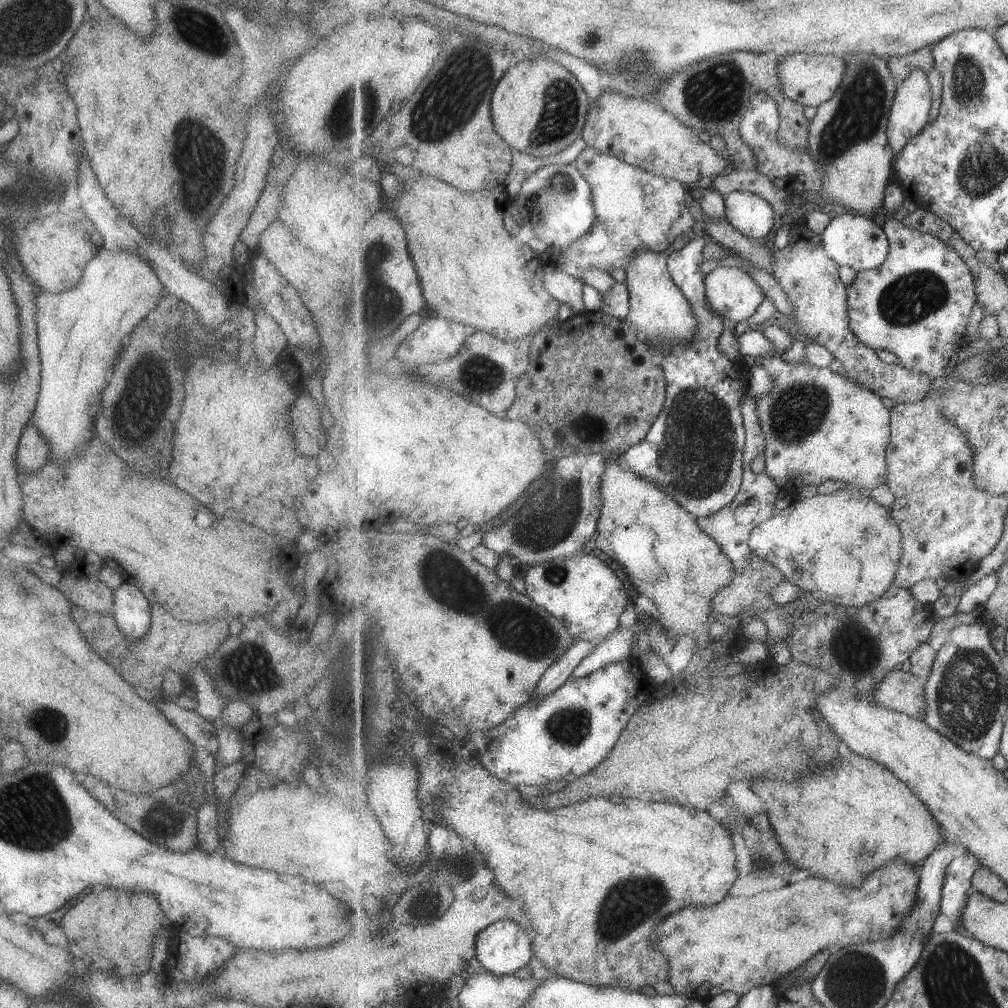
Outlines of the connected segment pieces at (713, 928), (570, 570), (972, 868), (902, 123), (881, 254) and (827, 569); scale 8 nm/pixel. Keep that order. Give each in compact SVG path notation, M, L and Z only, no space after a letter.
M899 858L890 860L880 869L873 871L859 888L845 888L843 885L831 884L831 881L824 878L808 876L797 883L772 891L761 891L752 897L727 896L719 904L683 908L681 912L673 912L673 916L667 916L665 922L655 926L657 932L652 934L652 940L656 942L656 949L668 954L670 958L671 968L667 981L675 992L690 996L701 1003L727 991L733 991L742 997L752 988L771 985L774 981L790 975L827 946L843 948L896 935L900 924L904 923L905 915L916 907L919 899L921 866L923 864L914 867Z
M584 552L533 565L524 579L527 594L562 620L574 641L601 645L612 633L621 629L619 618L630 605L629 596L615 570L597 556Z
M968 851L965 856L955 857L947 869L941 910L958 931L964 932L962 910L968 901L969 888L974 886L972 878L979 866L983 866L982 862Z
M914 70L898 85L890 112L888 135L895 153L930 122L933 93L927 71Z
M845 212L835 217L821 235L825 250L841 266L853 267L858 272L873 270L879 268L888 259L889 238L885 230L861 213Z
M835 490L829 494L821 494L811 498L802 500L794 500L787 508L778 511L774 517L771 517L763 524L757 525L753 529L753 536L750 536L750 544L753 545L755 552L759 553L762 558L771 562L784 580L795 583L801 587L803 591L811 591L818 597L822 597L826 601L841 603L847 606L862 607L866 604L871 604L877 599L880 599L889 587L893 586L893 581L896 579L898 568L900 567L902 555L902 532L900 524L895 520L895 517L885 505L879 504L871 495L864 496L861 492L853 490Z

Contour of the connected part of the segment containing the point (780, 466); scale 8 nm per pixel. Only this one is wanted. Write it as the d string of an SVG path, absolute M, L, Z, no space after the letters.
M748 354L742 355L741 362L751 368L755 366L763 366L769 369L769 372L772 373L775 380L774 388L768 395L758 398L757 414L759 415L764 433L766 434L767 439L767 448L765 449L765 466L764 471L770 477L773 477L773 480L777 481L777 484L782 490L789 490L789 493L797 494L800 492L801 488L809 486L809 484L815 484L818 488L822 485L827 484L827 482L848 482L853 486L858 488L864 488L865 490L872 492L878 486L888 482L888 446L891 442L892 435L892 424L891 424L891 412L889 409L885 408L883 404L883 399L880 396L877 396L877 393L874 393L872 390L869 390L867 387L859 385L856 381L847 378L847 376L841 376L841 374L835 373L829 367L818 367L812 365L811 363L796 363L794 361L785 362L781 358L776 356L751 356Z

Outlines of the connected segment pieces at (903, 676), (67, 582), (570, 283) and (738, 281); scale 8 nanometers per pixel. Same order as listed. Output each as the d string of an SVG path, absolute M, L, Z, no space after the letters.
M897 667L876 686L872 703L925 720L927 706L924 687L911 671L906 673Z
M77 557L61 575L57 588L69 602L102 615L112 614L112 590L98 578L98 568Z
M555 270L548 274L543 274L543 286L557 301L567 304L573 314L583 312L582 302L582 282L573 276Z
M719 266L704 281L710 308L736 323L753 316L766 297L763 288L742 267Z

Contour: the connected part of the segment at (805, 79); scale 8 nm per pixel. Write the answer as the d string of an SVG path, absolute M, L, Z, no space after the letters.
M793 53L779 63L778 73L782 80L784 95L805 106L821 106L833 98L848 70L847 60L839 56L821 56L820 54Z

